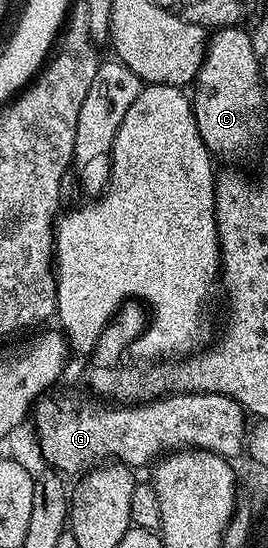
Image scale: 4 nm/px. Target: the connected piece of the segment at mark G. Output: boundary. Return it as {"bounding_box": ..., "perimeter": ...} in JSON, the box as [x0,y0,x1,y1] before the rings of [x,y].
{"bounding_box":[31,391,247,477],"perimeter":[[[56,391],[37,400],[31,423],[33,419],[37,426],[42,457],[52,470],[65,477],[80,476],[102,461],[116,461],[134,469],[148,468],[158,457],[174,449],[214,451],[233,461],[237,450],[247,443],[245,408],[219,393],[170,393],[160,399],[114,405],[97,397],[84,399],[73,391]]]}

